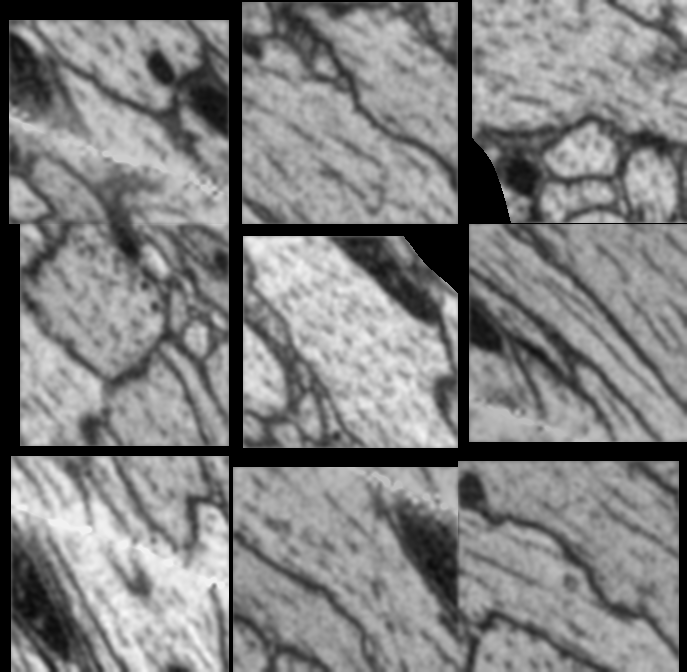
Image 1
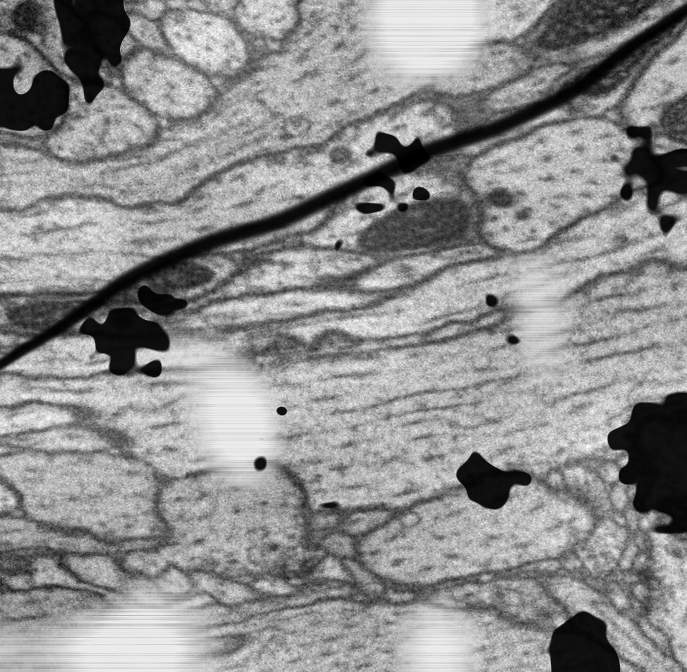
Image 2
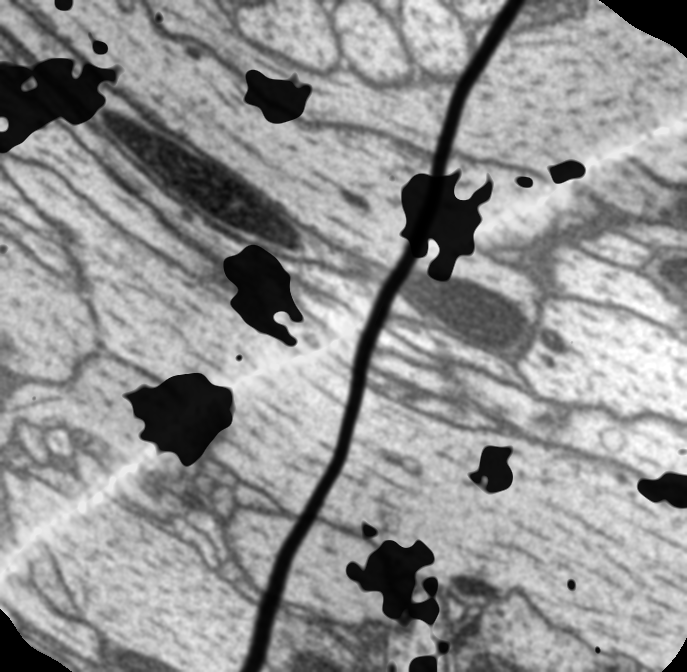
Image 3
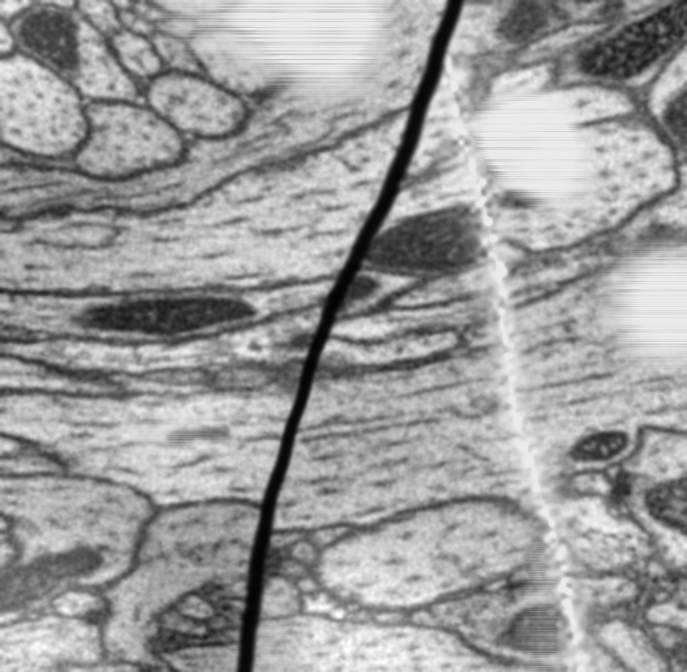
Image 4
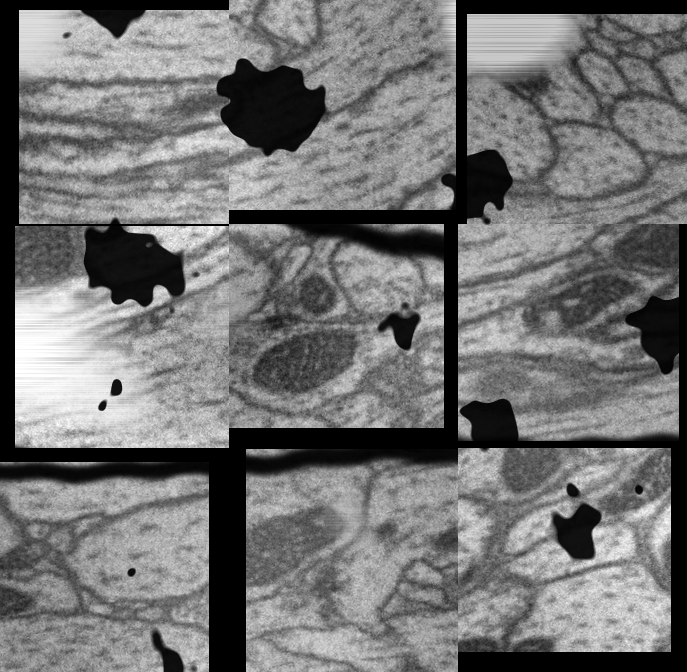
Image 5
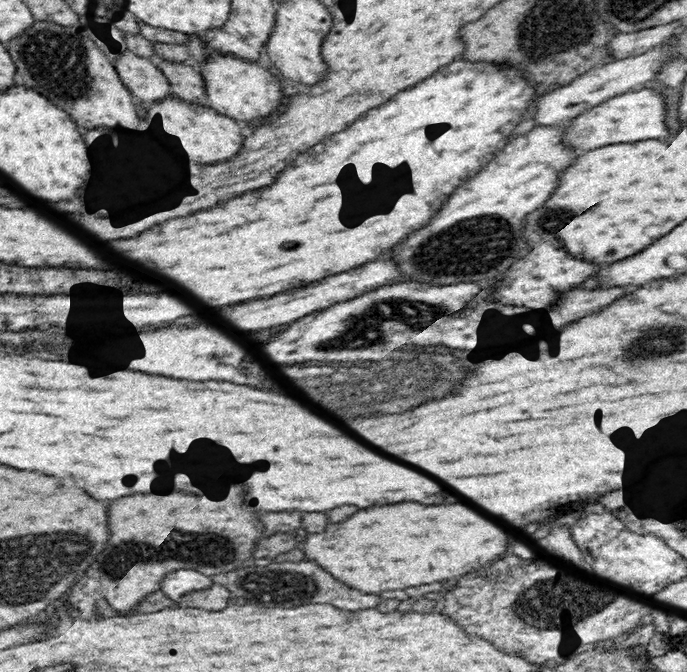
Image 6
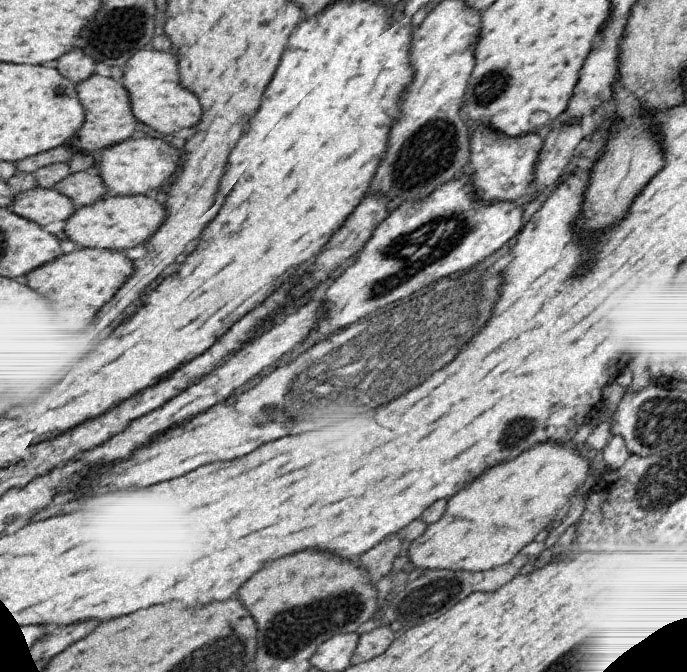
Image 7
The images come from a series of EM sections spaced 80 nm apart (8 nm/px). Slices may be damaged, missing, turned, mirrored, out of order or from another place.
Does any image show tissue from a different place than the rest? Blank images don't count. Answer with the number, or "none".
none

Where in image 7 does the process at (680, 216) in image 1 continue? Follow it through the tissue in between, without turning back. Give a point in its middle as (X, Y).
(83, 188)

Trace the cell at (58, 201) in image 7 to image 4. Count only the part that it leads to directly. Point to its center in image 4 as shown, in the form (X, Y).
(135, 52)

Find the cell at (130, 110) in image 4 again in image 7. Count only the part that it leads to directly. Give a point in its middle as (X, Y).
(75, 285)

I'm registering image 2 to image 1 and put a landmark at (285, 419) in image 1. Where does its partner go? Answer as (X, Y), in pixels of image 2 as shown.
(373, 550)

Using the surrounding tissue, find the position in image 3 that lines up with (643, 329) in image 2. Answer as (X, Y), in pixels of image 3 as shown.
(575, 516)

